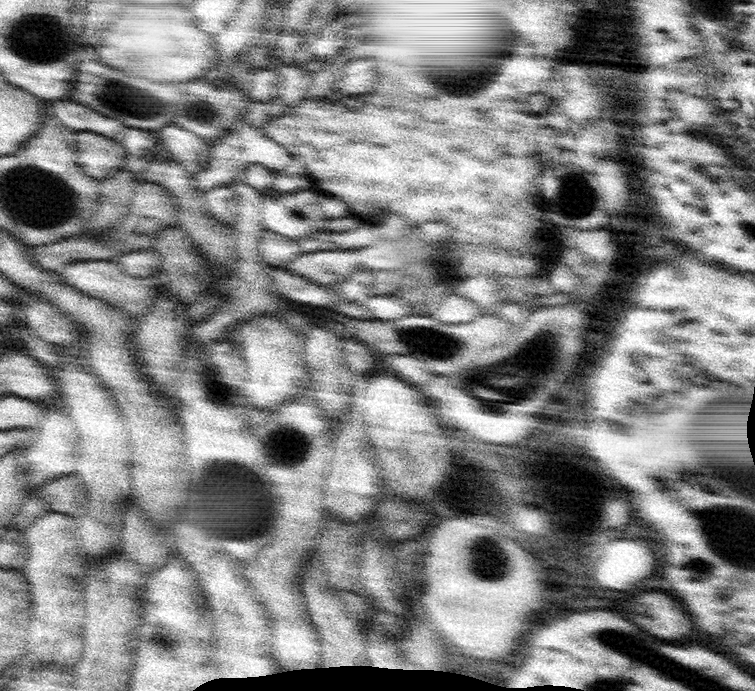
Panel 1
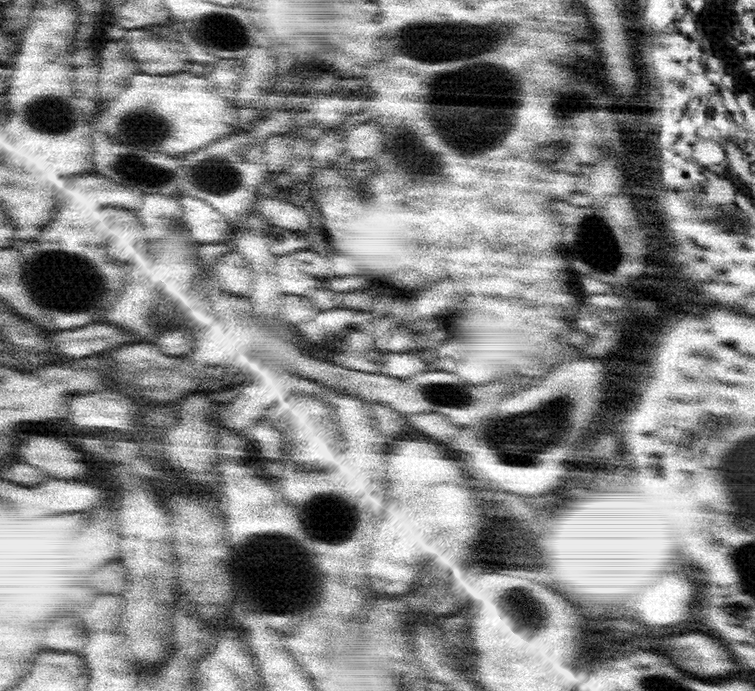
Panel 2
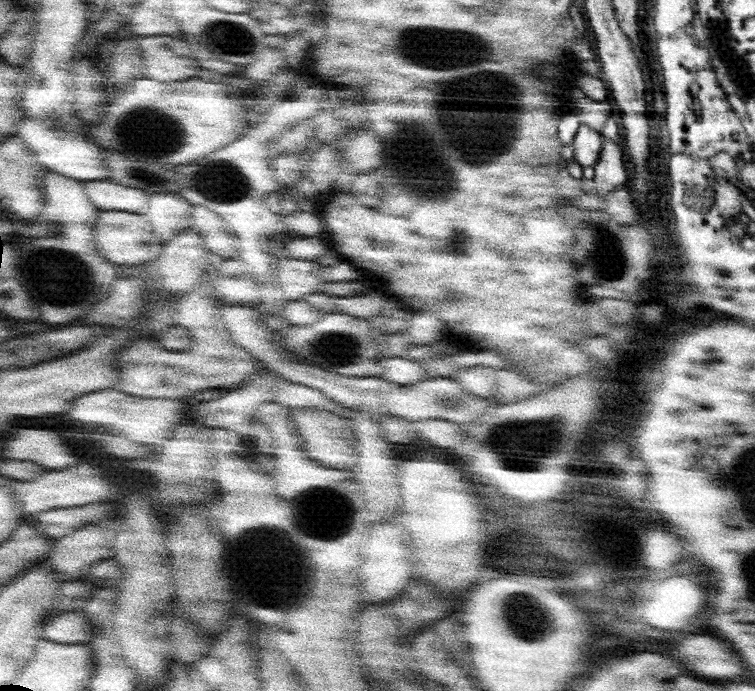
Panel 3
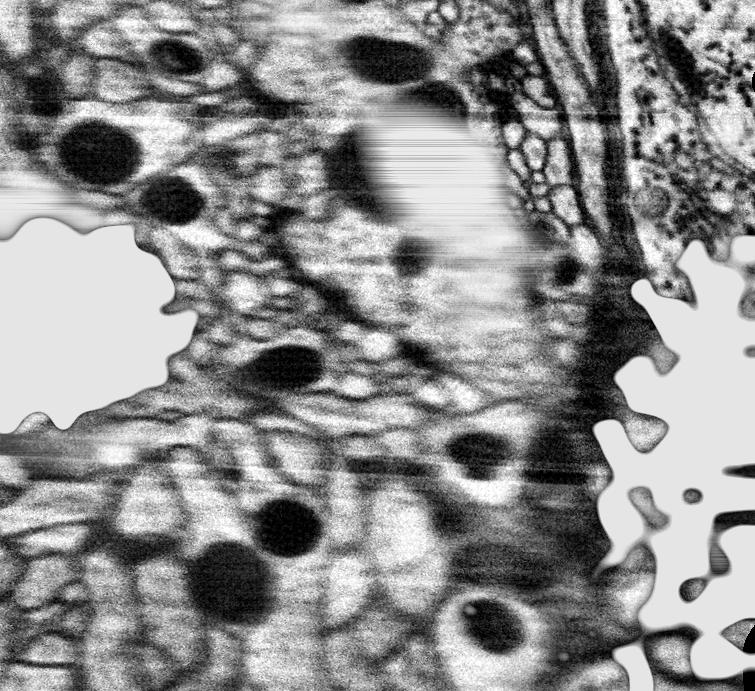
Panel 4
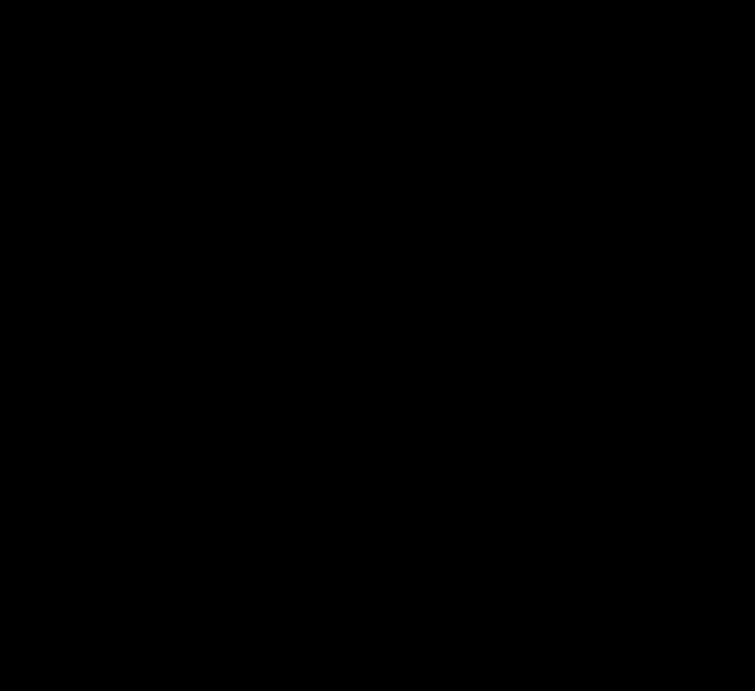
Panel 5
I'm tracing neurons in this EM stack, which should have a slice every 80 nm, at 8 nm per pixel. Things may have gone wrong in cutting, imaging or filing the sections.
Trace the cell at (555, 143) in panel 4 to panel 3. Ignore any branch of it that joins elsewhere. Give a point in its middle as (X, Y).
(609, 171)

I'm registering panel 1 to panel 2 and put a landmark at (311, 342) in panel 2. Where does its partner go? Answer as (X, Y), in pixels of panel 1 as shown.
(289, 281)

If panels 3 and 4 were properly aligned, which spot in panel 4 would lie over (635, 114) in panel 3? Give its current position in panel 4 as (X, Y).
(585, 119)

